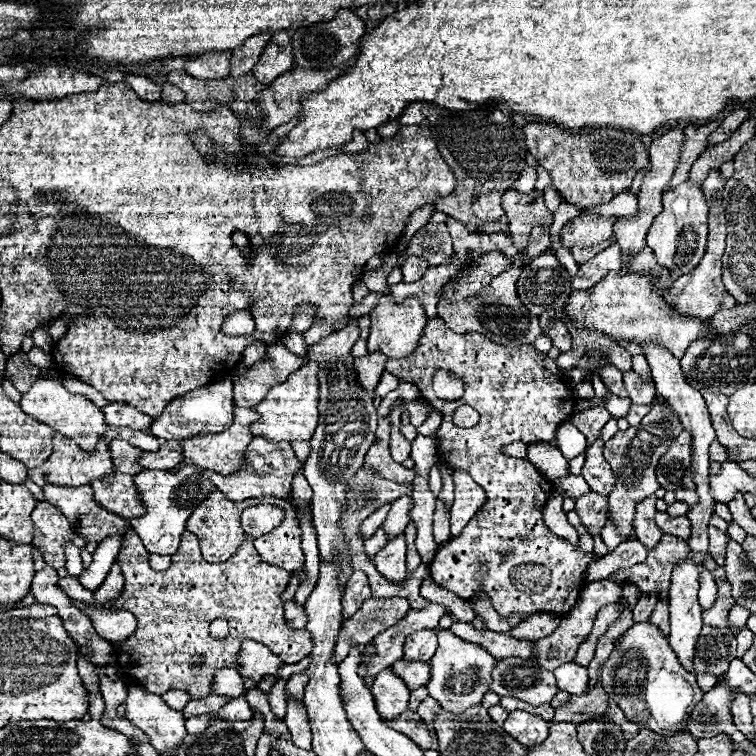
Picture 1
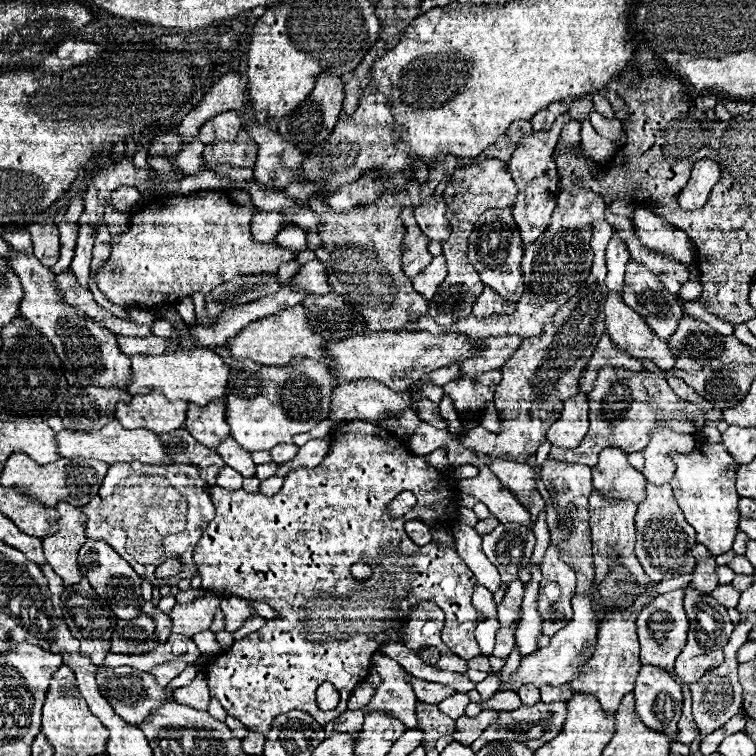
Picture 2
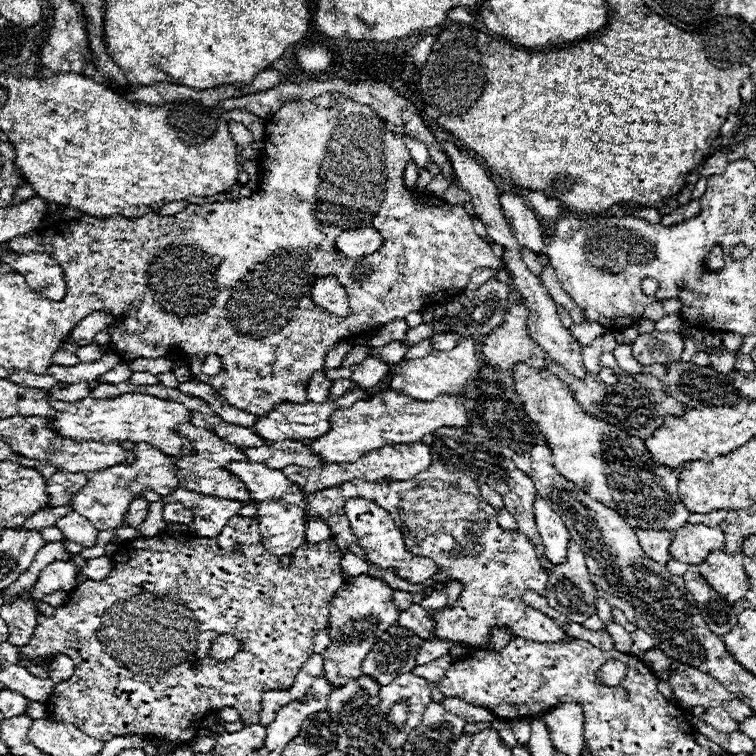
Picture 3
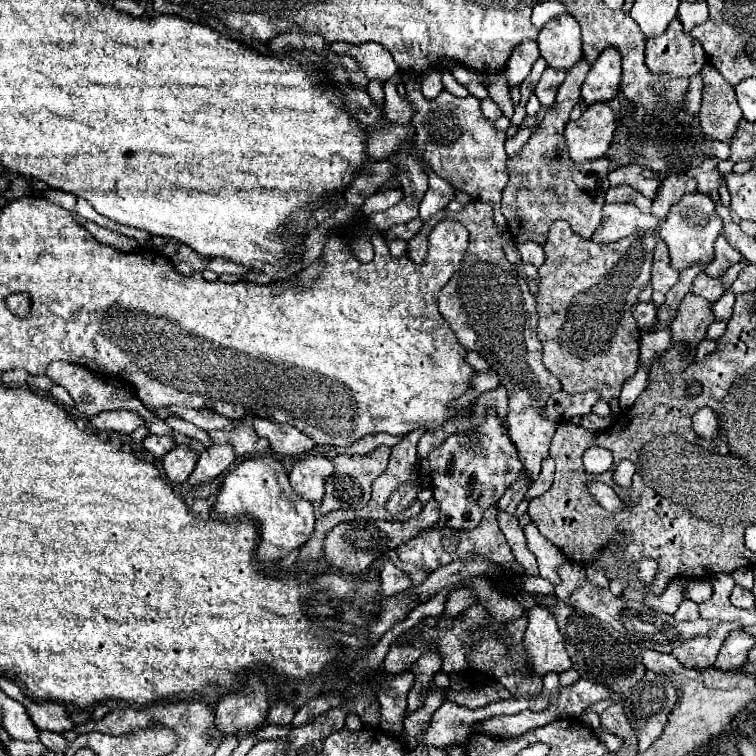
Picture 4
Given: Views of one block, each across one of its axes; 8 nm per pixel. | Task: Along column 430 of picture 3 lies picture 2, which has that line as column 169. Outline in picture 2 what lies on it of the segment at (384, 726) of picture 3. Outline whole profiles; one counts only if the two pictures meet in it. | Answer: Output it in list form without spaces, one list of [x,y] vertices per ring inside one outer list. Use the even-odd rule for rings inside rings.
[[[98,666],[96,684],[98,684],[102,696],[116,710],[116,714],[120,718],[124,718],[128,724],[140,724],[150,716],[150,710],[162,706],[164,702],[174,702],[172,698],[168,698],[166,688],[160,688],[148,672],[136,672],[136,668],[130,668],[130,666],[118,666],[118,668]]]

